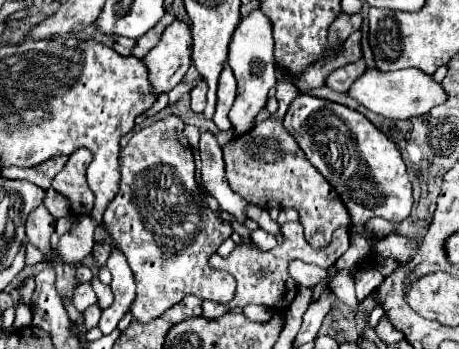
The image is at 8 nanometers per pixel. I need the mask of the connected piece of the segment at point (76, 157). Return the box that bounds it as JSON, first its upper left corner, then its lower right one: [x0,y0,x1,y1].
[51,148,93,216]

